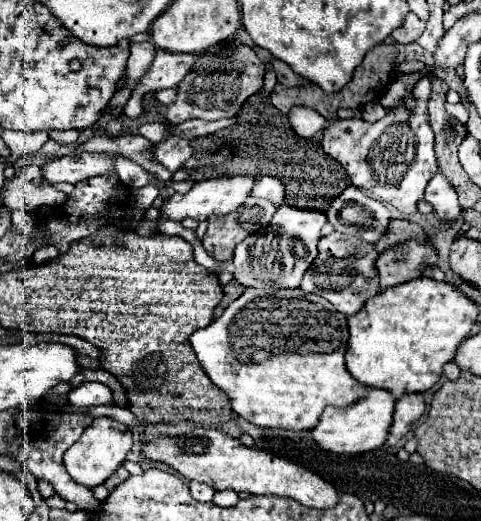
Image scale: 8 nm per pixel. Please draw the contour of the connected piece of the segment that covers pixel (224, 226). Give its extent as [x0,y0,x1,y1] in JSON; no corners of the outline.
[203,216,249,260]

